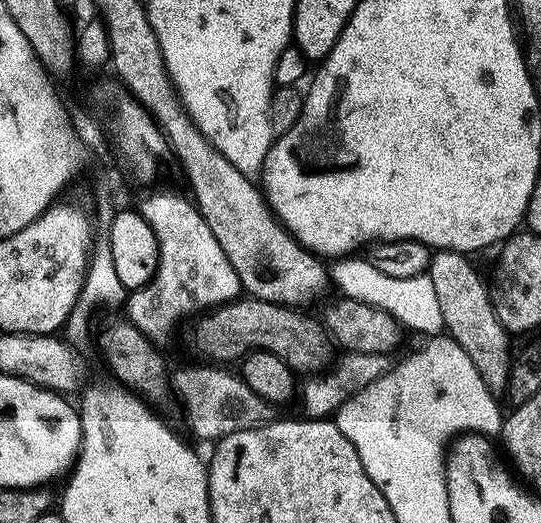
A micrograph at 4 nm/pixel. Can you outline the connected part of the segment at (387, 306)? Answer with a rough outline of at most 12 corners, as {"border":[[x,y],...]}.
{"border":[[343,259],[344,298],[388,313],[404,330],[444,332],[430,276],[391,279]]}

